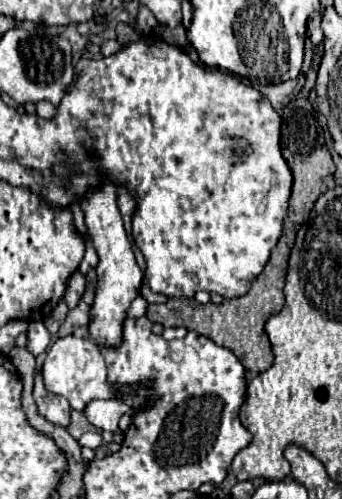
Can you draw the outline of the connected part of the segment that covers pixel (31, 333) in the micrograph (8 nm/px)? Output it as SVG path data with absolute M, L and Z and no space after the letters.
M30 322L26 334L28 334L28 344L26 344L26 348L28 348L34 356L42 354L44 348L48 348L48 344L50 344L50 332L46 330L46 326L44 326L42 322Z

